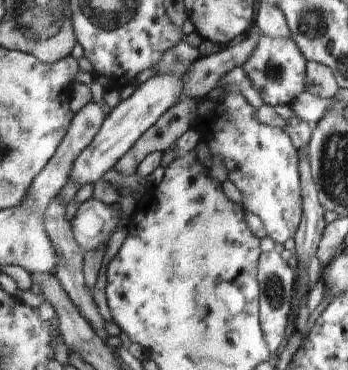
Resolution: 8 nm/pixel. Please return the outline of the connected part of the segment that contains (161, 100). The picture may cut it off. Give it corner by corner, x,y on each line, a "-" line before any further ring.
175,73
155,75
144,84
134,88
133,94
121,101
116,108
106,116
104,123
90,145
82,150
81,155
74,162
71,180
75,180
81,187
95,184
102,180
104,174
114,169
116,162
130,151
130,148
146,133
174,104
181,98
183,90
183,76

